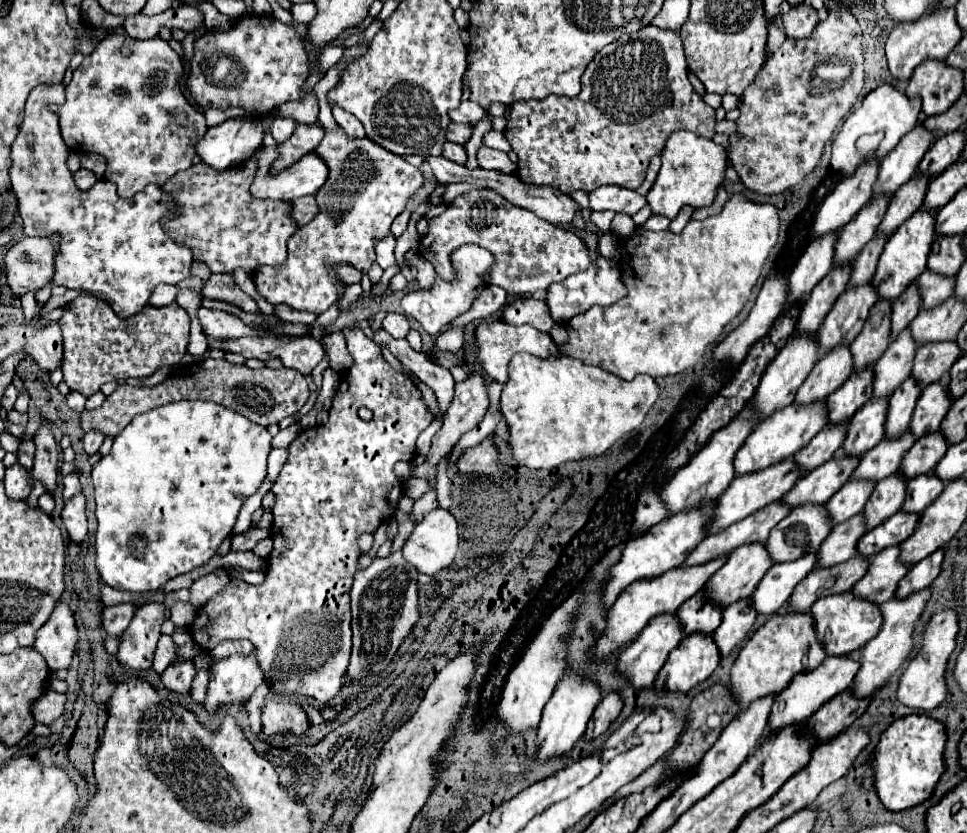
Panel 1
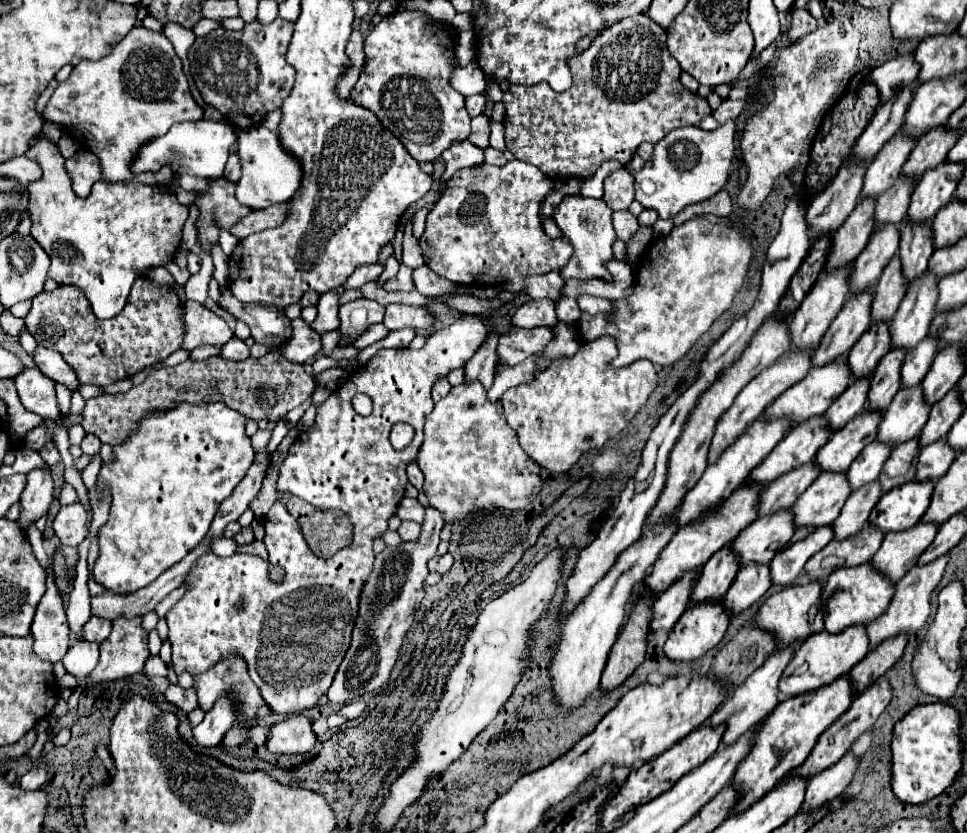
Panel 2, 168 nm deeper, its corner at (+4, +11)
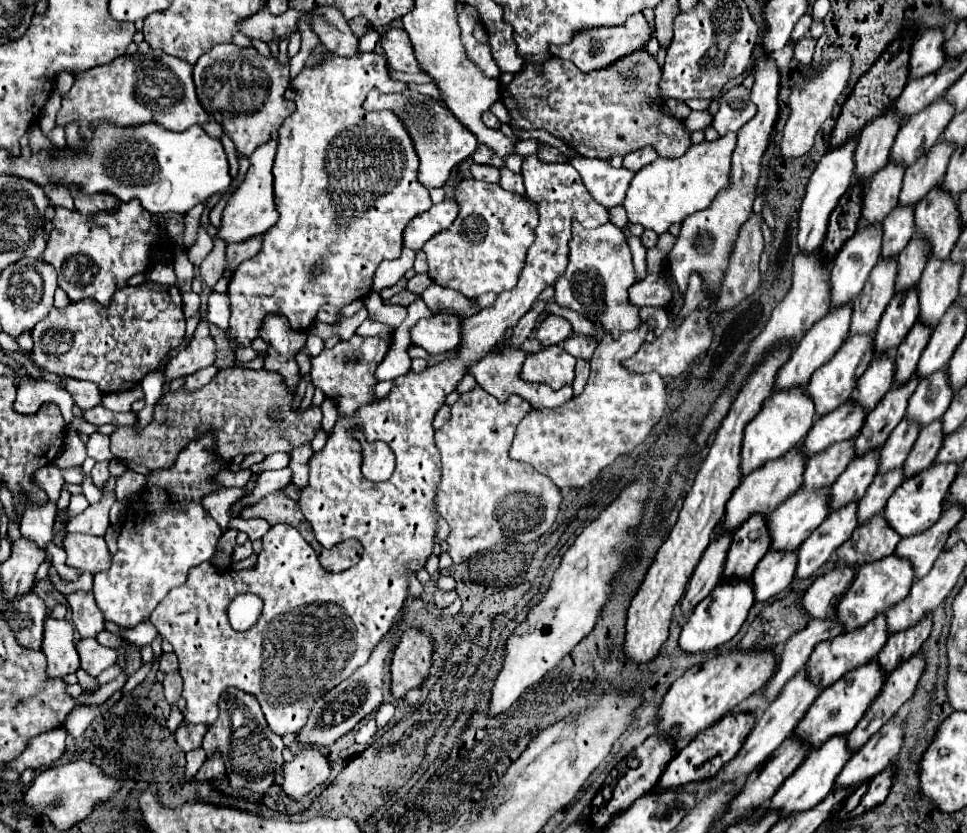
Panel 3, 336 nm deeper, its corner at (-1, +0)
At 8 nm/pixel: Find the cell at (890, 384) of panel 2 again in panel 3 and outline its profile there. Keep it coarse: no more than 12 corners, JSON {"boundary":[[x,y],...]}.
{"boundary":[[914,324],[896,348],[894,386],[914,376],[932,332]]}

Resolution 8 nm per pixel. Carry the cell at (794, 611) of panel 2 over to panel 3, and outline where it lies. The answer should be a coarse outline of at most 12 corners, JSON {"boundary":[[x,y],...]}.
{"boundary":[[836,566],[800,596],[812,620],[830,620],[854,578]]}

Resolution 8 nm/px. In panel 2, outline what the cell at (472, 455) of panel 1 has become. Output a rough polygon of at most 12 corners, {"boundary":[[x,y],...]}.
{"boundary":[[479,381],[425,417],[417,463],[445,524],[543,485]]}

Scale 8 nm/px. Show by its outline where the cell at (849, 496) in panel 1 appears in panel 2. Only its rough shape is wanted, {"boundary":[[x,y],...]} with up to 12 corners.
{"boundary":[[869,443],[847,471],[853,489],[875,481],[891,445]]}

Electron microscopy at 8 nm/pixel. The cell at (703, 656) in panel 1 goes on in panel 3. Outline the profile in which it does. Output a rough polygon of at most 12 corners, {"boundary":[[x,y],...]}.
{"boundary":[[720,582],[680,634],[686,654],[732,640],[754,604],[750,582]]}

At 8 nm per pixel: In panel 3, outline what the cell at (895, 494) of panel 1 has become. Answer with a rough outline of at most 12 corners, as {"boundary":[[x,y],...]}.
{"boundary":[[940,420],[922,428],[902,466],[904,478],[934,462],[942,446]]}

